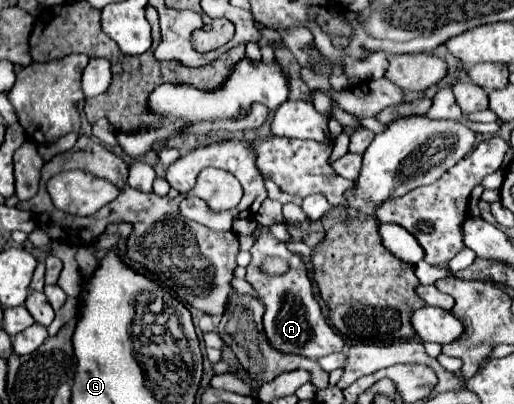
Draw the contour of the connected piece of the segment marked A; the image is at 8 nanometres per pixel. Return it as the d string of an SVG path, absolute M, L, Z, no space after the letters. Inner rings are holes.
M260 226L260 236L258 236L256 244L252 246L250 254L252 254L252 260L246 268L246 280L260 294L260 298L266 306L262 322L264 322L264 334L266 334L270 346L276 348L278 352L284 352L284 354L298 354L298 356L306 356L306 358L314 358L314 360L318 360L326 354L340 352L344 348L344 340L338 332L334 332L326 324L322 310L314 298L314 290L312 290L312 282L308 278L308 272L304 276L306 266L300 260L300 256L290 252L286 248L286 244L276 240L268 226ZM266 256L286 258L292 264L292 270L284 276L262 276L258 266Z

